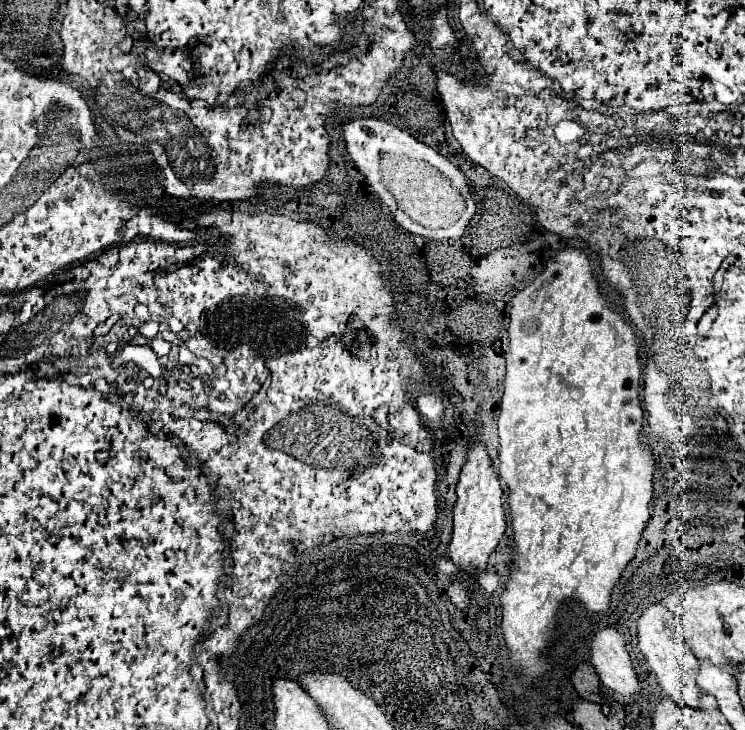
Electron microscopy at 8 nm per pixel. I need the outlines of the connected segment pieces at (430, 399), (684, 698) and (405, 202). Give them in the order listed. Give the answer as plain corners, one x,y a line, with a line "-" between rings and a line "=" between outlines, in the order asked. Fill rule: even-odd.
419,394
419,396
417,396
417,410
419,410
427,420
437,420
437,418
443,416
443,400
441,400
441,396
=
653,604
649,606
641,618
639,618
639,650
643,652
649,668
657,674
657,680
663,688
663,692
673,698
681,708
693,708
699,710
699,698
701,698
701,690
697,686
697,658
691,654
689,646
685,646
673,630
673,614
661,606
661,604
=
353,120
343,124
343,132
351,160
365,174
369,186
379,194
383,204
395,216
395,222
405,232
417,234
431,242
463,238
469,220
477,212
477,198
471,192
465,174
455,164
451,164
431,146
419,142
385,120
-
363,142
367,144
365,158

